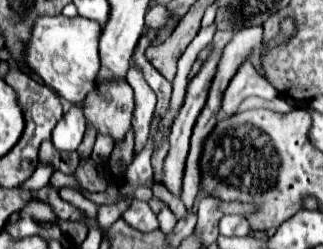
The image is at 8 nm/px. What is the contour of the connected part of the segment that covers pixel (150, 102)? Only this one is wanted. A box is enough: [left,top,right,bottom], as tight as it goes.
[126,62,156,154]

